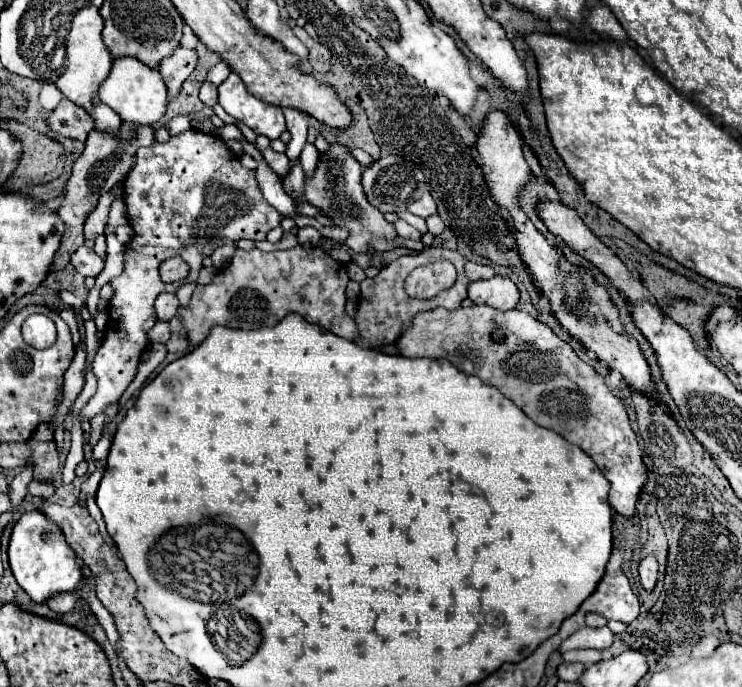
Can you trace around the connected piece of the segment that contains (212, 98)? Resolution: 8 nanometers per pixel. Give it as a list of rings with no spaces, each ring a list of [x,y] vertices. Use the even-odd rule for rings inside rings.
[[[203,81],[201,91],[199,91],[199,99],[201,99],[205,105],[213,107],[213,105],[217,103],[217,87],[215,87],[215,85],[211,85],[209,81]]]

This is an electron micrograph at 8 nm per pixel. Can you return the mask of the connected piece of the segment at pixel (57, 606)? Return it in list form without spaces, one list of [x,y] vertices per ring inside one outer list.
[[[63,593],[63,595],[59,595],[59,597],[51,597],[49,601],[47,601],[47,605],[49,605],[49,609],[51,611],[55,611],[55,613],[69,613],[69,611],[73,611],[75,609],[75,595],[73,593]]]

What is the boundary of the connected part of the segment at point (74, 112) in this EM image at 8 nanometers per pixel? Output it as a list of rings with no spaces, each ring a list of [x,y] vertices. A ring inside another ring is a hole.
[[[63,99],[47,117],[47,125],[63,135],[63,137],[71,137],[77,141],[85,141],[89,131],[93,131],[93,117],[81,109],[79,105],[71,103],[69,99]]]

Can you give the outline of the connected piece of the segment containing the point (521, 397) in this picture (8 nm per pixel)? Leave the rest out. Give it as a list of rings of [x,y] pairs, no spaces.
[[[471,305],[449,311],[437,307],[433,311],[417,313],[411,319],[411,325],[395,341],[395,345],[403,357],[433,357],[433,359],[447,357],[463,373],[475,375],[483,383],[497,387],[519,409],[527,407],[527,417],[531,421],[559,433],[569,443],[581,447],[597,463],[601,473],[611,483],[609,505],[615,509],[615,513],[625,517],[631,517],[635,513],[635,503],[647,479],[647,473],[641,461],[641,447],[629,425],[627,411],[623,403],[607,389],[603,377],[595,373],[593,367],[583,363],[575,355],[575,351],[565,341],[561,341],[545,323],[533,319],[529,313],[519,309],[497,311],[487,305]]]

